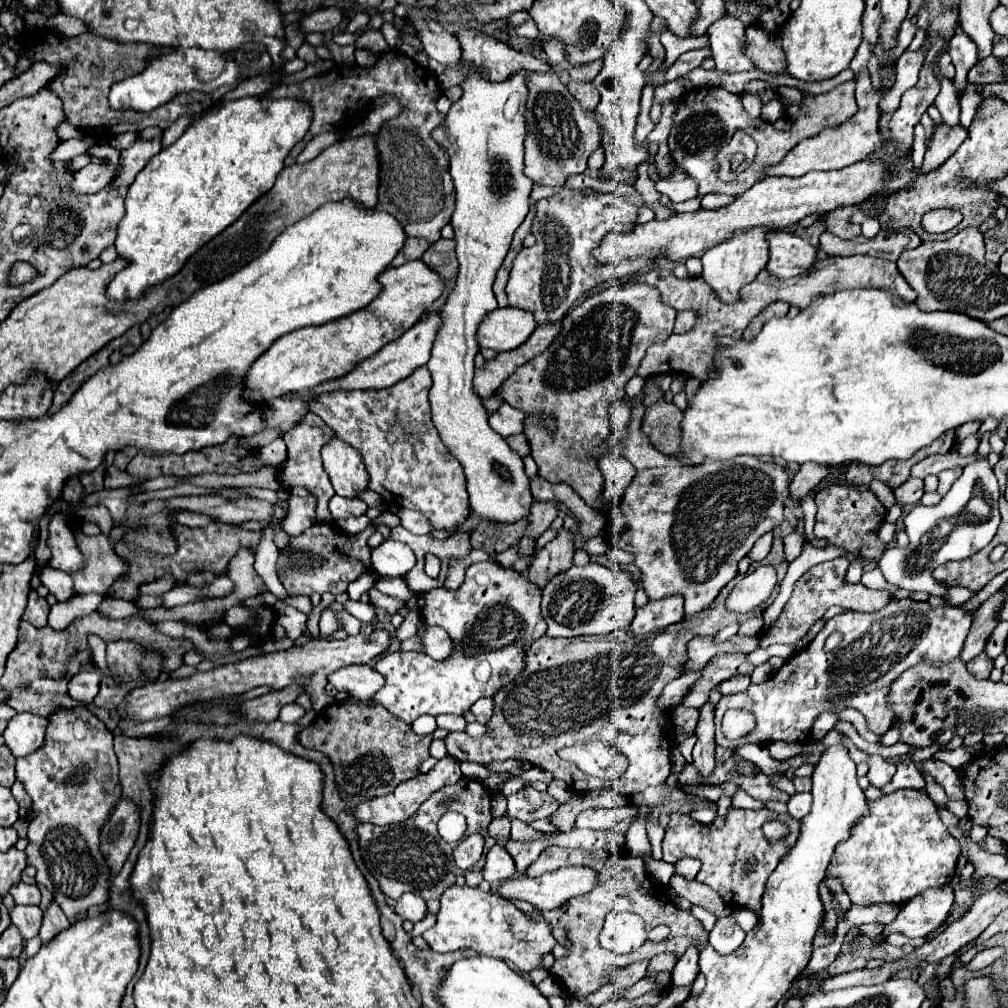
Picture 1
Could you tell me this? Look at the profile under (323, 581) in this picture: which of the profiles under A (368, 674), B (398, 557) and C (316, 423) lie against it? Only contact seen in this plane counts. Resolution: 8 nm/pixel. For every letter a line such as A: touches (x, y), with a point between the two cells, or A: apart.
A: apart
B: touches (370, 562)
C: touches (323, 522)

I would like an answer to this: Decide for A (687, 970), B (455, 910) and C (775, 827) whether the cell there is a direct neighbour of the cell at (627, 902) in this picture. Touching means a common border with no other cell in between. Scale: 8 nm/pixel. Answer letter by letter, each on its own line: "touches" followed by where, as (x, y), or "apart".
A: touches (686, 949)
B: touches (550, 926)
C: apart

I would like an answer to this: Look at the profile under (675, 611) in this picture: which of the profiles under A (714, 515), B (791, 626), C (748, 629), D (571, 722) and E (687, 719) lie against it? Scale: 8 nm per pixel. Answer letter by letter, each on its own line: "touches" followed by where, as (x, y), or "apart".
A: touches (670, 595)
B: apart
C: apart
D: touches (655, 630)
E: apart

